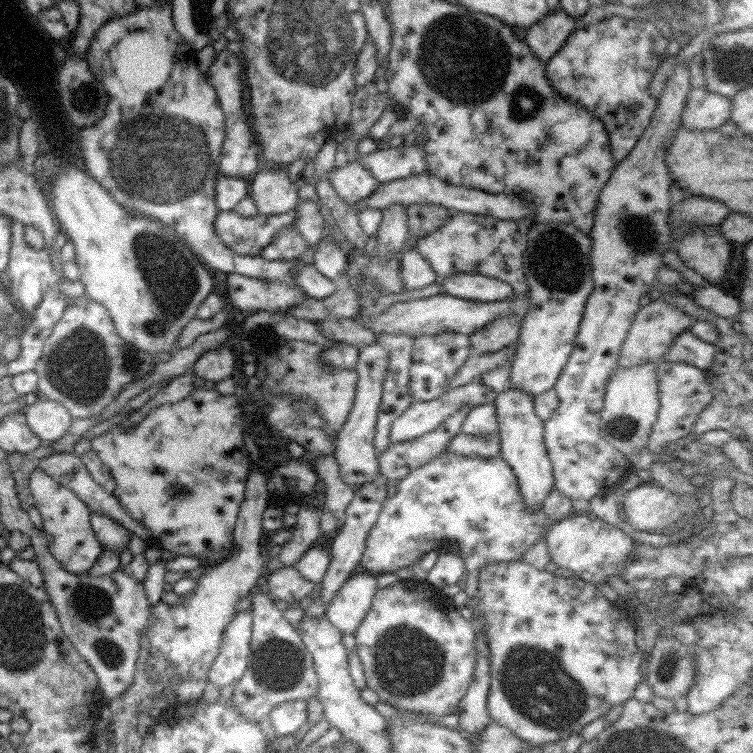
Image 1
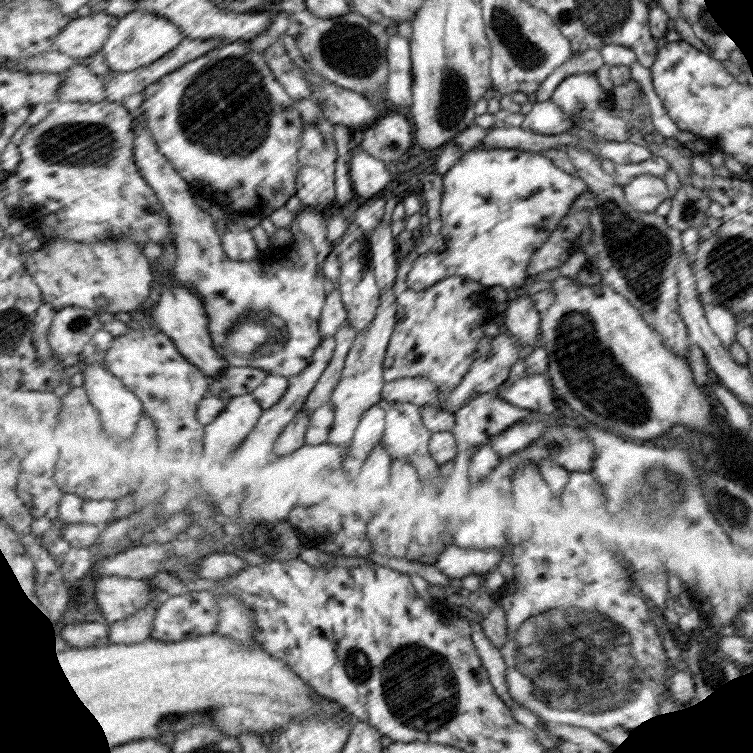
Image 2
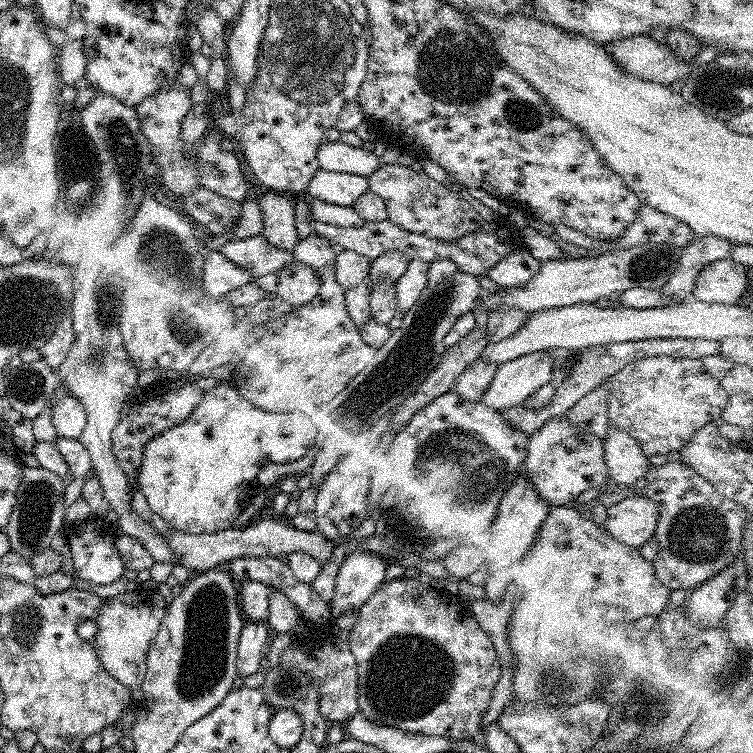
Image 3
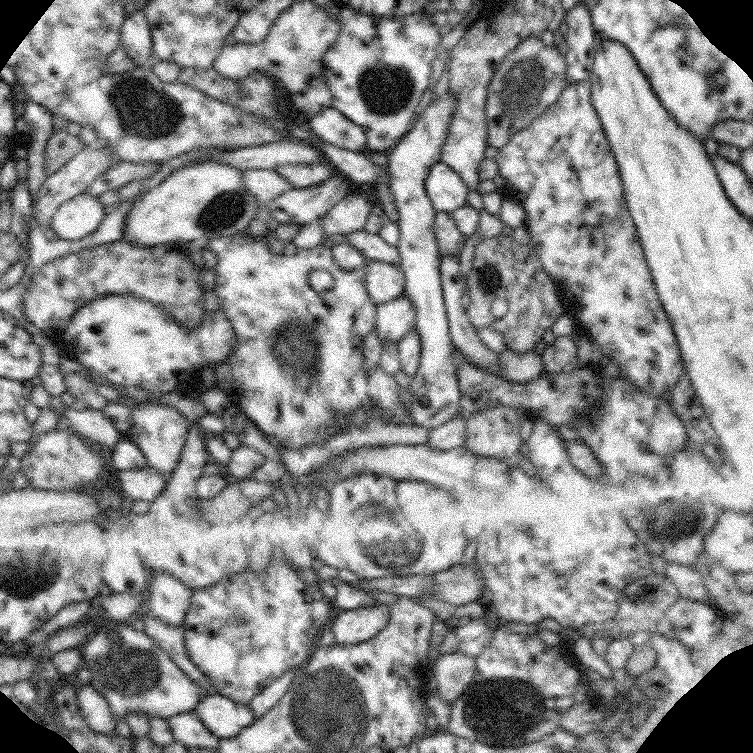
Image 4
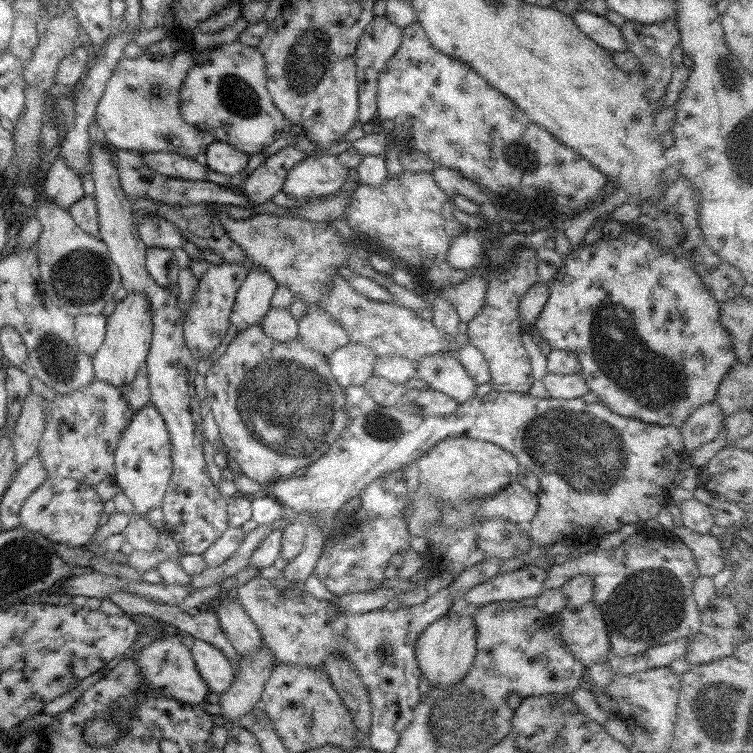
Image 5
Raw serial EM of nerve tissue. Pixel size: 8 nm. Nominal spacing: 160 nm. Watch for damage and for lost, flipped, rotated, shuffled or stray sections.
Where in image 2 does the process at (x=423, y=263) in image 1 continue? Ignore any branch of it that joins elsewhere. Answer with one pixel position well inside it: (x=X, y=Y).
(x=376, y=471)

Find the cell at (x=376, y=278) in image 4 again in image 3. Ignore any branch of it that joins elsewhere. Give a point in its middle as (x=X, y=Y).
(x=351, y=269)

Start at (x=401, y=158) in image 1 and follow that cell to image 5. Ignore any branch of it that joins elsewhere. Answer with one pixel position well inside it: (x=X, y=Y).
(x=310, y=55)

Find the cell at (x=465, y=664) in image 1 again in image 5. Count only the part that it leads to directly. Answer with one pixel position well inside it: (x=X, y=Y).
(x=302, y=706)

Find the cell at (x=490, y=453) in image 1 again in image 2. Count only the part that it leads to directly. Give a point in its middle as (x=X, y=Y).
(x=237, y=380)

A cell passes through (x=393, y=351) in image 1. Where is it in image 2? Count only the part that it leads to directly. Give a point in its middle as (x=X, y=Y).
(x=370, y=429)

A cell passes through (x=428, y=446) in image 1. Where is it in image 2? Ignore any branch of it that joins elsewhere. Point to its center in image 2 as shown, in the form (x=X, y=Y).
(x=334, y=316)

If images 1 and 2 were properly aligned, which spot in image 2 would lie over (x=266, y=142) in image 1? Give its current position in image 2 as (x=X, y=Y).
(x=573, y=550)

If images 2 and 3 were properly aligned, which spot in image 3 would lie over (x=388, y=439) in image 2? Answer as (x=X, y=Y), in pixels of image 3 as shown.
(x=401, y=286)

